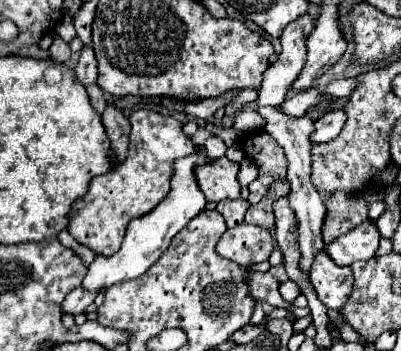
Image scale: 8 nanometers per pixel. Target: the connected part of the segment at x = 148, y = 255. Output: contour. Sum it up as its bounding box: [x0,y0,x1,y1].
[83,137,227,291]

